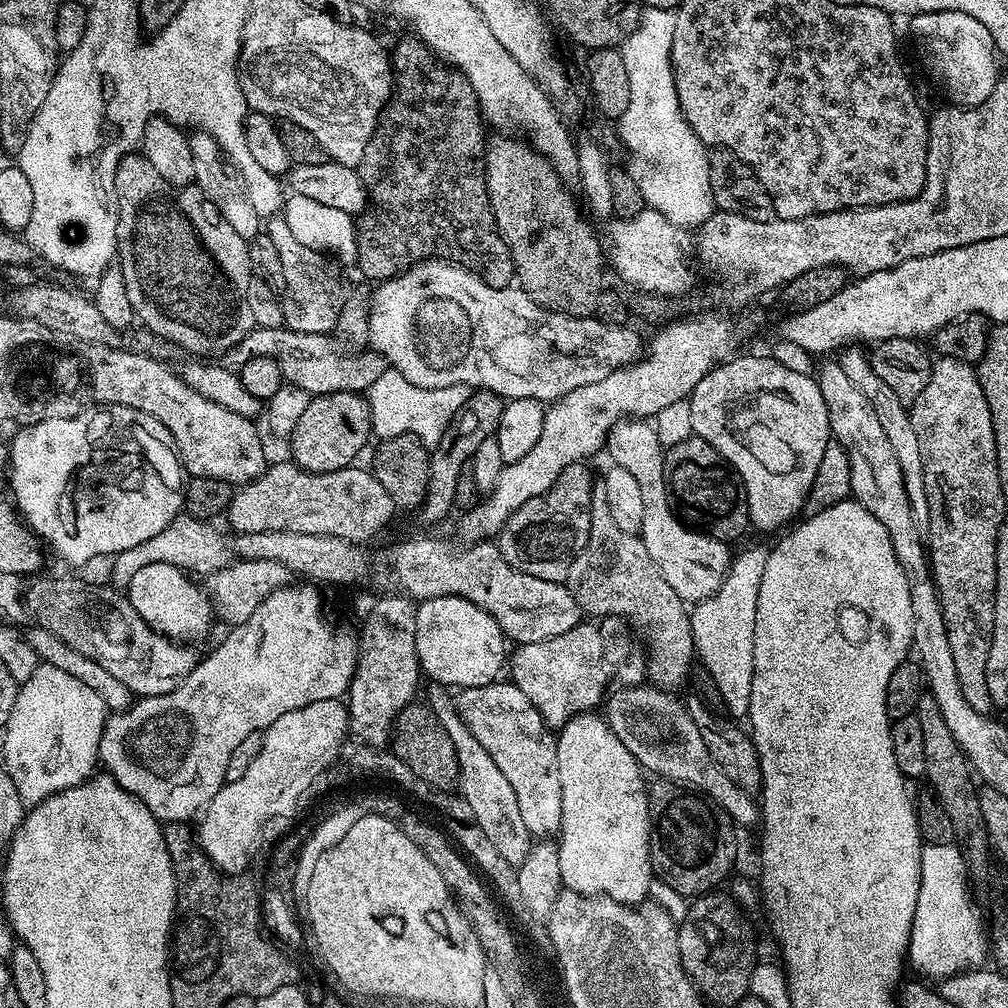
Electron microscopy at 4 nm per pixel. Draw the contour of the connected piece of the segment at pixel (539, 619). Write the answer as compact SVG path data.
M428 536L396 544L380 560L384 580L392 587L389 589L402 590L403 595L416 602L443 596L466 598L486 610L516 646L558 638L558 634L566 634L566 630L581 623L578 602L563 583L514 570L504 561L495 543L468 542L465 545L465 548L455 548L444 540L431 540Z

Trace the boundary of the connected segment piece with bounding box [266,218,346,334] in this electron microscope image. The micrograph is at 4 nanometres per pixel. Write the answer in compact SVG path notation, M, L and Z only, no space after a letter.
M272 218L267 221L266 235L274 241L280 261L282 261L282 274L284 275L282 303L285 325L293 332L331 333L339 325L346 299L344 280L340 277L339 270L336 269L339 267L323 252L310 250L310 246L302 246L302 242L294 238L290 226L286 226L282 218Z

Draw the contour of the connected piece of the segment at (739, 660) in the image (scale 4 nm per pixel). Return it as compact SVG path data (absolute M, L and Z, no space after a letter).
M765 547L750 548L741 556L737 555L728 565L722 586L714 595L699 601L690 612L696 656L699 663L700 660L704 663L717 694L724 699L729 717L748 715L750 686L754 682L754 614L768 554L769 549Z

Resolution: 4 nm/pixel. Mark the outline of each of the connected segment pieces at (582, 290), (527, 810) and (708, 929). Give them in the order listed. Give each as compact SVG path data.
M496 134L484 149L484 177L488 187L488 205L492 208L496 228L506 242L516 267L515 283L538 306L567 316L591 316L600 292L606 288L606 252L602 240L588 225L589 217L576 205L568 193L569 185L554 170L554 166L527 140L512 134Z
M511 682L461 688L455 704L462 722L478 738L479 745L494 758L518 798L519 813L526 830L536 838L552 838L559 833L562 822L562 788L558 778L556 736L550 731L542 714Z
M731 895L697 896L688 908L688 917L678 924L678 954L688 979L709 1005L737 1005L749 995L748 983L752 977L752 940L748 928L740 917L741 905Z

